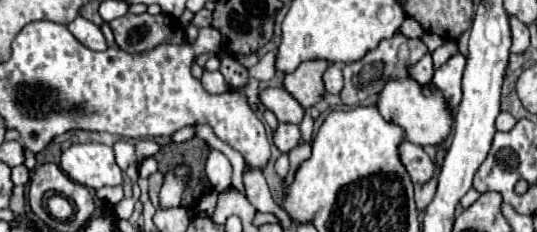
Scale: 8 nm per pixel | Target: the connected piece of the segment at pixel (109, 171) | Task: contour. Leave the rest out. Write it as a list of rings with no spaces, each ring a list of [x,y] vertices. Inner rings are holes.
[[[75,143],[61,153],[61,171],[75,183],[101,189],[105,185],[121,185],[123,173],[115,163],[113,149],[101,143]]]

